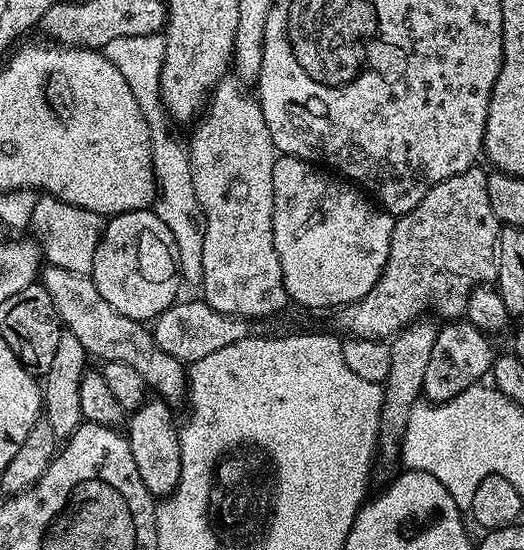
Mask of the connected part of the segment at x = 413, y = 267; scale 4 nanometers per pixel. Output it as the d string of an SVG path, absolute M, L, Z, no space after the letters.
M475 165L469 167L464 173L456 173L456 177L448 177L444 181L440 181L429 191L424 197L424 201L420 201L420 205L416 205L416 209L409 211L407 215L399 215L394 220L394 228L392 229L392 241L388 249L388 261L382 270L382 276L376 281L376 285L372 285L372 289L362 299L357 299L355 303L347 303L345 307L337 312L338 323L346 330L347 336L356 339L381 339L389 340L398 334L399 331L405 329L411 321L419 318L429 307L434 307L433 314L435 316L443 315L441 318L446 321L454 321L466 314L466 302L470 296L470 292L475 287L490 285L498 278L498 232L500 224L496 213L492 213L492 204L488 202L488 181L486 180L487 172L481 171L481 166Z

